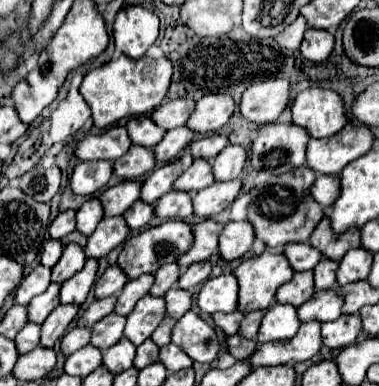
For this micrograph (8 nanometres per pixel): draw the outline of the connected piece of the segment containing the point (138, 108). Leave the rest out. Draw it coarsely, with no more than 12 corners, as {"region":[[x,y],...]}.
{"region":[[126,55],[88,71],[80,93],[94,125],[154,111],[166,57]]}

